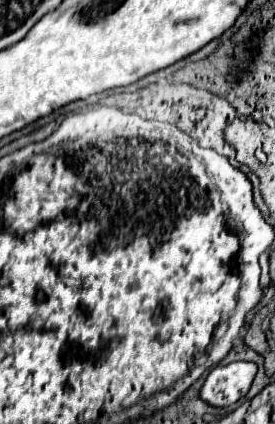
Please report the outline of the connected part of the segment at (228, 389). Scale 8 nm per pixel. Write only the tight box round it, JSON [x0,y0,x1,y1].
[199,362,257,408]

